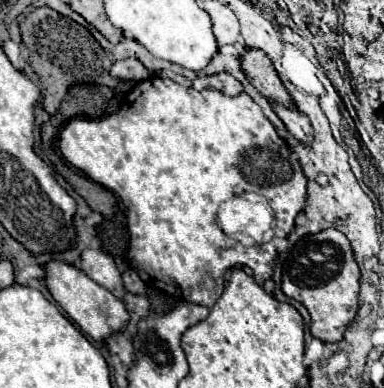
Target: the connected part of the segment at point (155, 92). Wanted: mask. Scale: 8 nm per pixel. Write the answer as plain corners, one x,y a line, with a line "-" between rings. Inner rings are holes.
154,76
134,84
124,98
124,106
116,114
101,119
70,119
60,130
58,148
70,164
86,172
94,182
112,190
124,202
128,210
128,230
132,242
128,256
134,260
138,276
146,284
152,284
170,296
202,304
206,308
212,308
220,298
222,278
228,268
244,264
254,272
256,282
264,284
264,280
272,276
272,266
276,260
274,242
256,244
254,238
242,232
236,232
228,238
216,224
218,206
242,192
251,192
244,194
252,202
258,202
262,196
266,196
276,212
274,236
288,236
294,228
298,212
306,202
306,178
302,176
296,154
292,154
282,138
278,146
278,132
274,124
246,92
242,92
242,96
230,98
222,96
222,92
198,92
170,78

